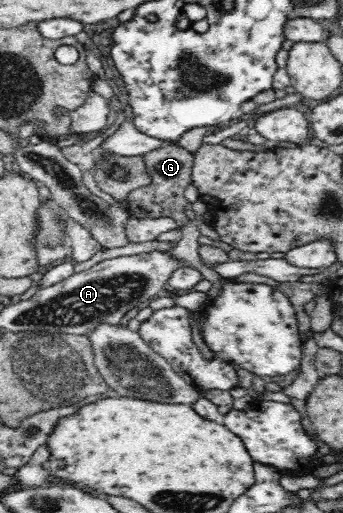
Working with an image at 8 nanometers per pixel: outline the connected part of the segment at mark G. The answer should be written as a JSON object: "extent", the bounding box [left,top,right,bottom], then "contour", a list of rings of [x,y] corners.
{"extent":[121,142,193,226],"contour":[[[177,142],[162,145],[143,155],[147,171],[150,173],[152,184],[150,186],[132,190],[128,198],[121,203],[130,216],[134,218],[172,218],[177,226],[186,226],[189,219],[183,213],[184,190],[191,184],[191,170],[193,155],[188,153]]]}

